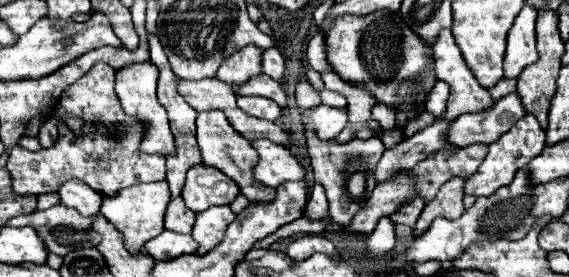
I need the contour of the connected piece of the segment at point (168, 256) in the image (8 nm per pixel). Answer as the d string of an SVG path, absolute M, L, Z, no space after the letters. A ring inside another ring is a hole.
M164 230L156 238L148 240L144 244L144 250L154 258L154 260L172 260L184 254L194 254L196 252L196 242L190 234L178 234L172 230Z

